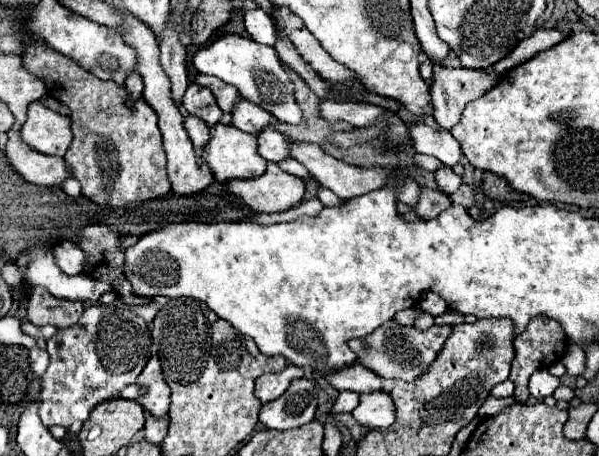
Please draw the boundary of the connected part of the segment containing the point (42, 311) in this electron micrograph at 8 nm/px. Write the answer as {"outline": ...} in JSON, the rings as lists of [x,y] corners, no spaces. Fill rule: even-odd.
{"outline":[[[35,286],[29,292],[27,317],[33,325],[55,325],[59,329],[71,327],[79,321],[83,313],[81,301],[59,301],[51,297],[42,286]]]}

